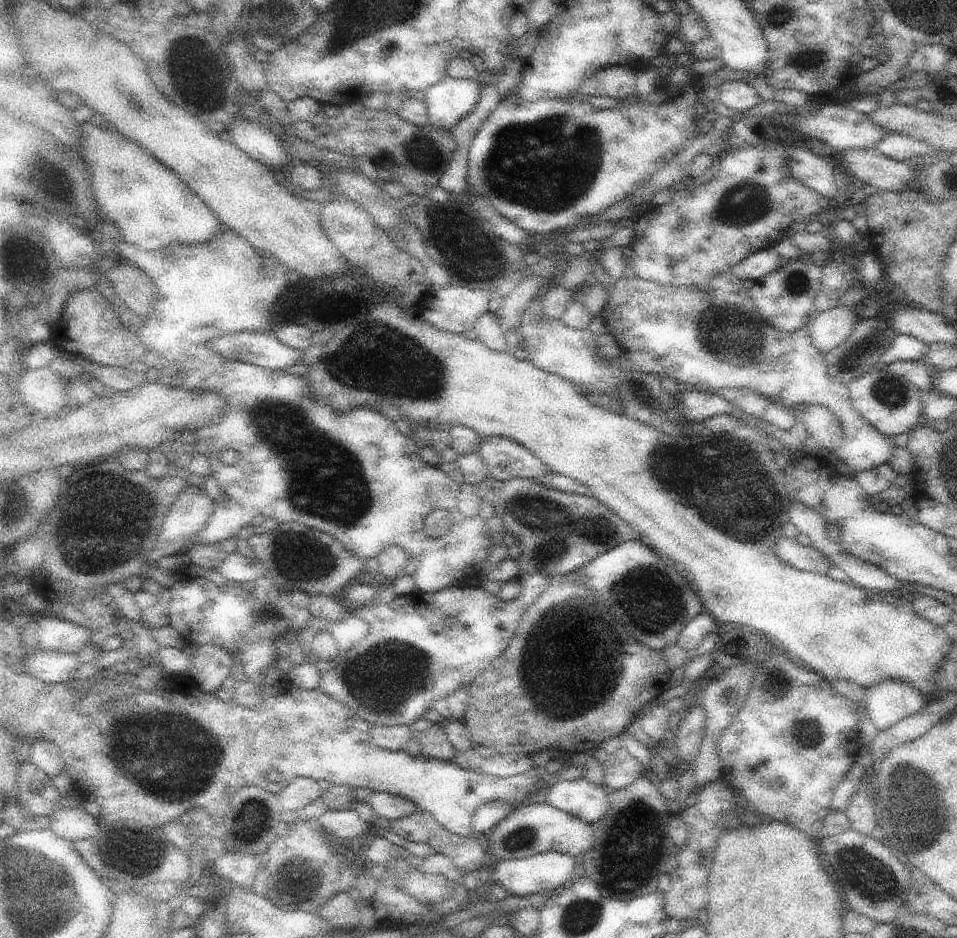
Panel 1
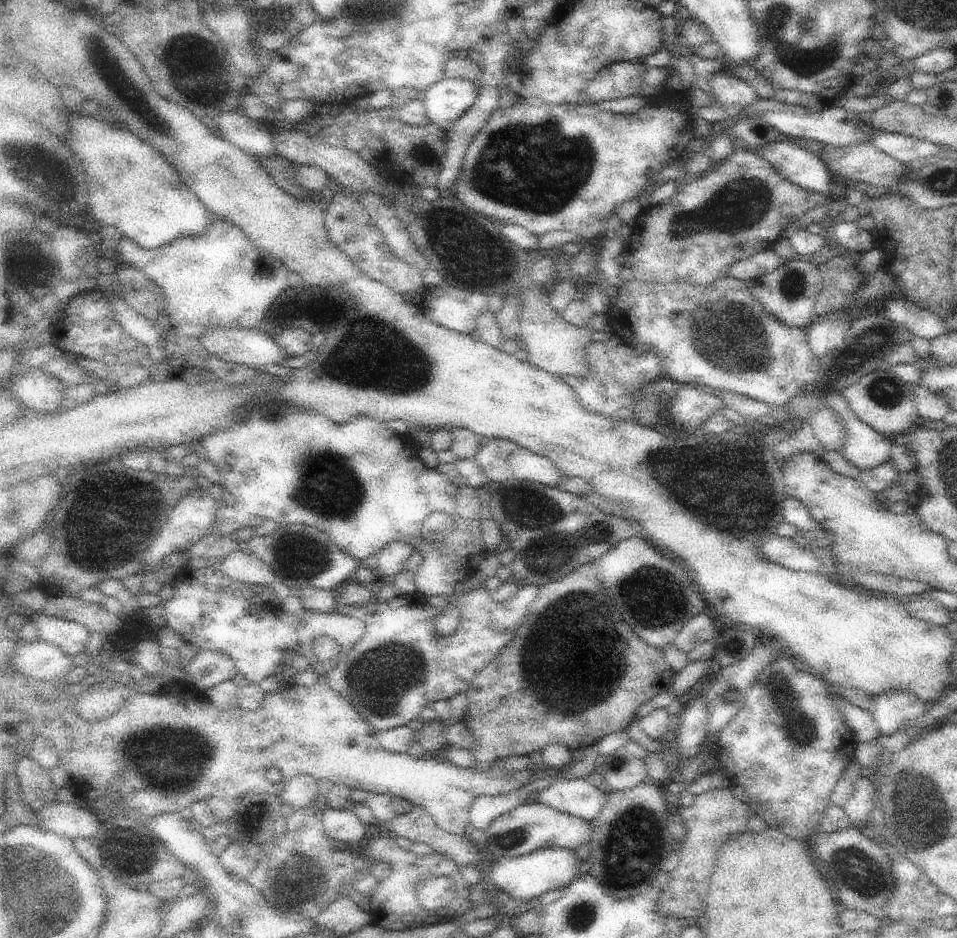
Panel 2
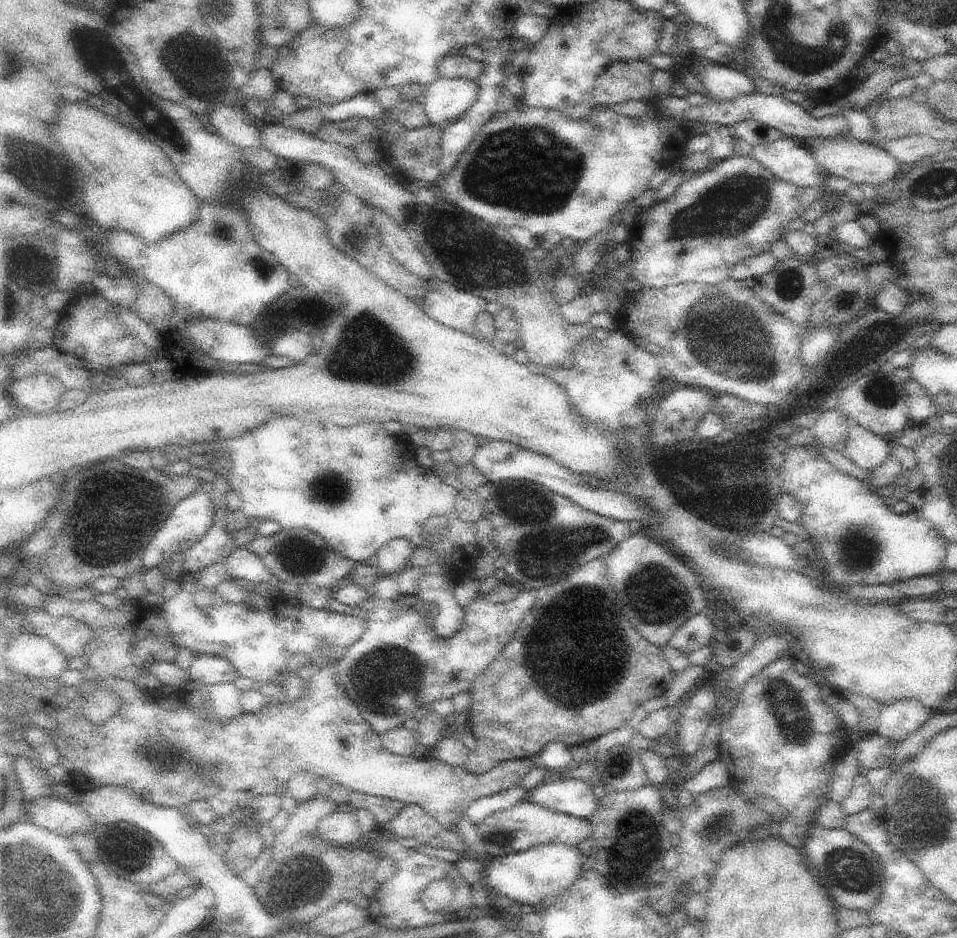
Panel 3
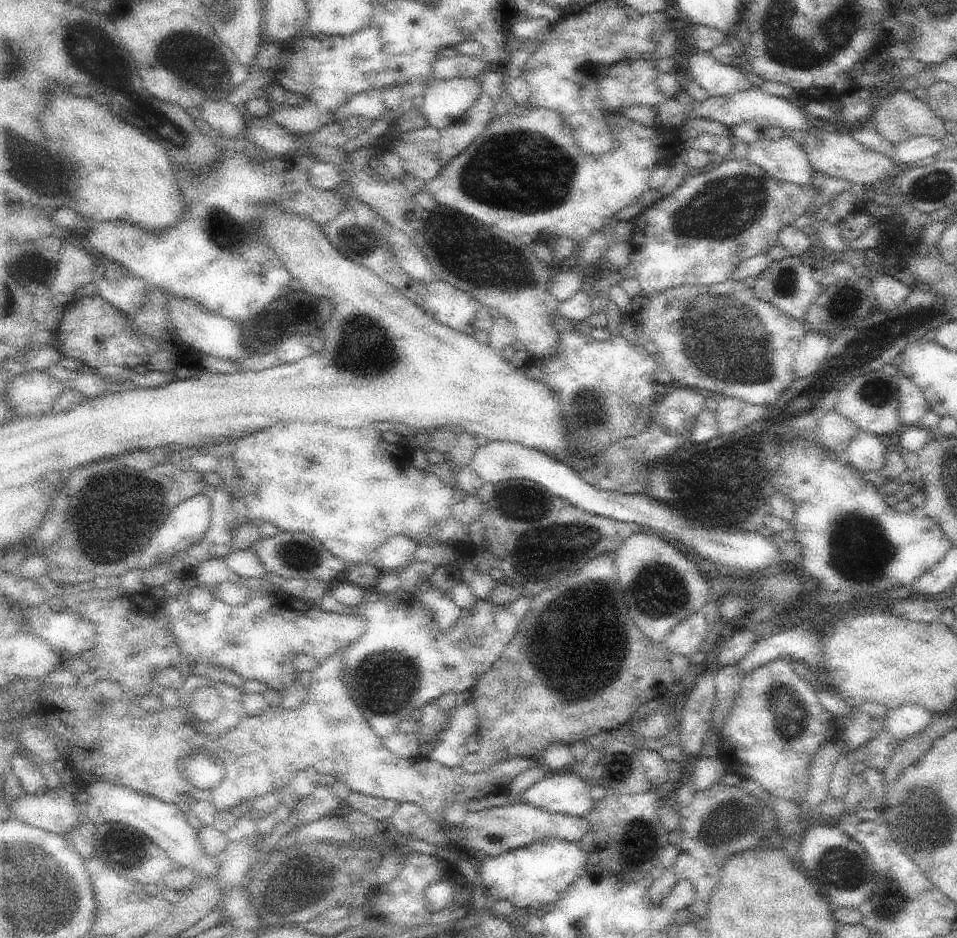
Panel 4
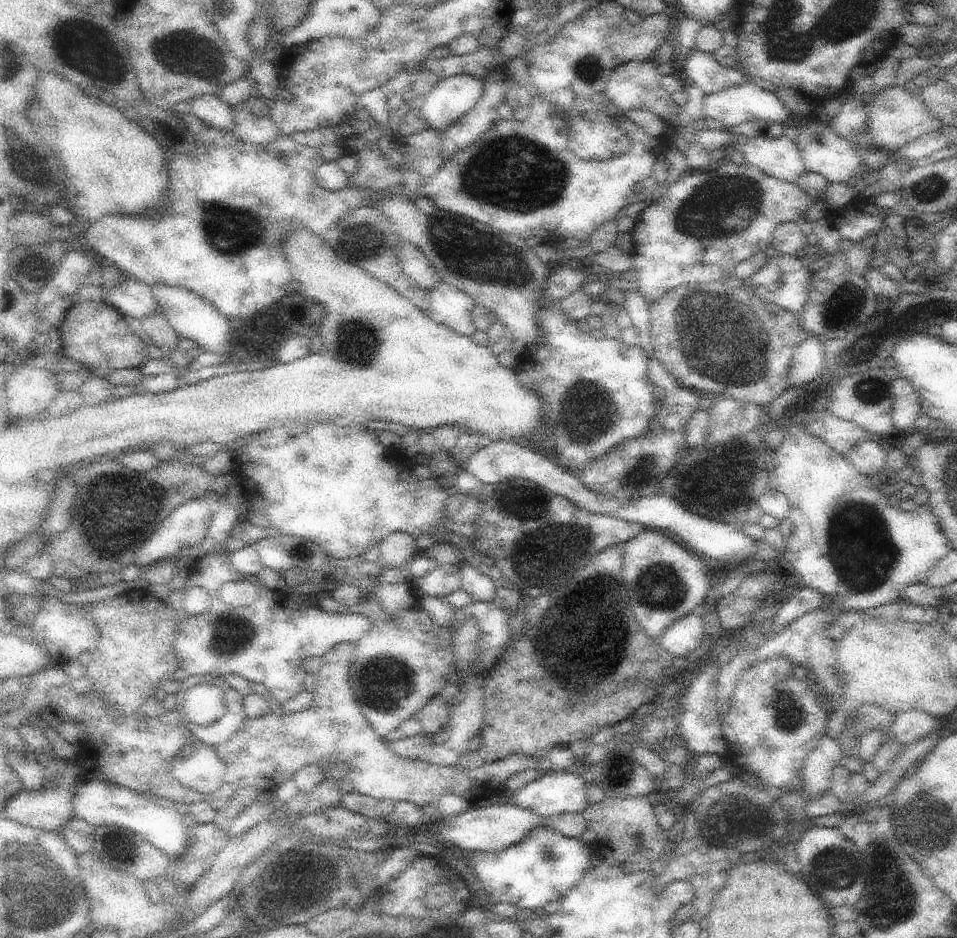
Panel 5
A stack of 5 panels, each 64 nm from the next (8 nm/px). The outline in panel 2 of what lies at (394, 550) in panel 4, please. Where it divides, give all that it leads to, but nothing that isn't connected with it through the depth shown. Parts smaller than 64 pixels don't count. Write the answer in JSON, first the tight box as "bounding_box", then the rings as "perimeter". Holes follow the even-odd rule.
{"bounding_box":[376,541,413,581],"perimeter":[[[394,541],[385,546],[377,554],[376,571],[381,581],[392,581],[401,570],[408,568],[408,558],[413,551],[413,546],[404,541]]]}

